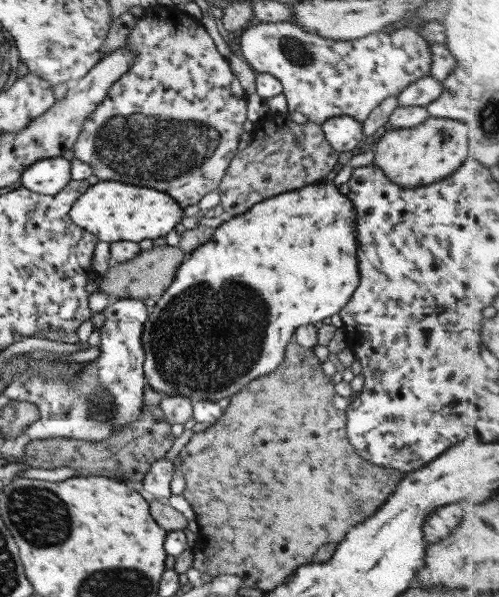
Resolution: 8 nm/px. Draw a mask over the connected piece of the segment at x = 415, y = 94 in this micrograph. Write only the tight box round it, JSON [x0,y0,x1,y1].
[396,75,443,107]

